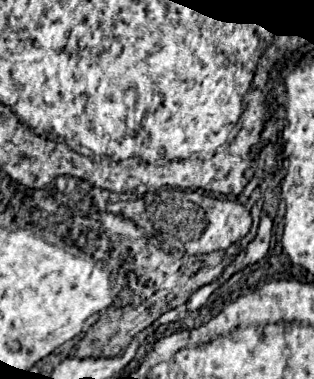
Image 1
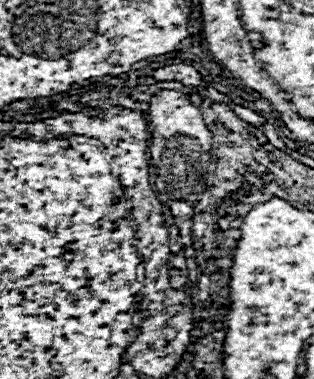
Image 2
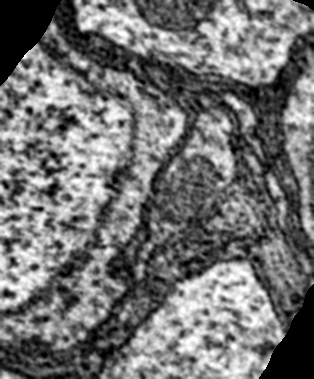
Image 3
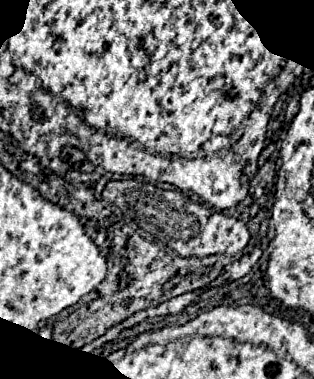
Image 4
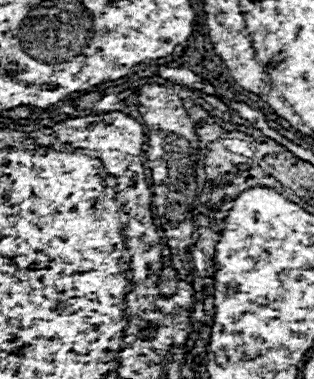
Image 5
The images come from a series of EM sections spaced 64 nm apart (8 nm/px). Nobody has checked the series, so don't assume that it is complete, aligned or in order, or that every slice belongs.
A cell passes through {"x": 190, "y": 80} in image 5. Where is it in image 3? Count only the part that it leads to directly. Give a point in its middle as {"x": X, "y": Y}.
{"x": 245, "y": 115}

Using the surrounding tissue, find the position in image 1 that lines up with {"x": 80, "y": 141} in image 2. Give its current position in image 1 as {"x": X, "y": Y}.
{"x": 229, "y": 133}

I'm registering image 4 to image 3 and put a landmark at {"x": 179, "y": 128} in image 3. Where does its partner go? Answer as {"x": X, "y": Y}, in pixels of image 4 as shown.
{"x": 221, "y": 203}

